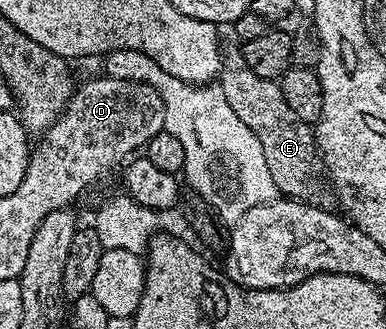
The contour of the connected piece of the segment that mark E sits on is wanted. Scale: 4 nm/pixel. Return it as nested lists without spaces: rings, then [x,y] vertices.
[[[236,47],[223,52],[223,70],[217,77],[217,84],[223,89],[225,102],[229,102],[229,106],[233,106],[233,114],[237,114],[237,118],[241,118],[241,122],[245,122],[245,126],[249,126],[249,130],[253,130],[257,142],[261,142],[261,150],[265,150],[265,163],[269,165],[269,178],[273,178],[280,197],[304,202],[315,198],[311,197],[319,192],[319,184],[315,181],[315,168],[317,172],[315,134],[312,125],[301,122],[301,118],[297,118],[297,114],[293,114],[289,102],[285,102],[285,94],[281,94],[278,83],[253,74],[253,70],[249,70],[249,62],[245,62],[242,51]]]

